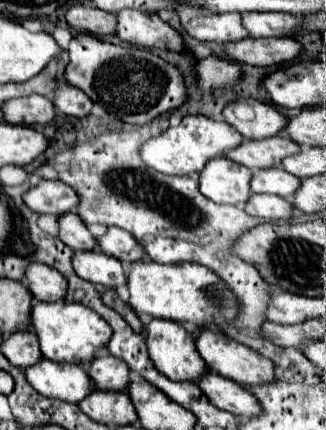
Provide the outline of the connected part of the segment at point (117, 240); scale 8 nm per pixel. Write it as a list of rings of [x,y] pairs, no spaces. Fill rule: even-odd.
[[[109,226],[107,234],[97,238],[97,244],[99,244],[99,250],[103,254],[115,256],[125,266],[135,262],[135,260],[141,260],[143,254],[145,254],[143,246],[133,238],[133,234],[129,234],[127,230],[115,228],[115,226]]]

